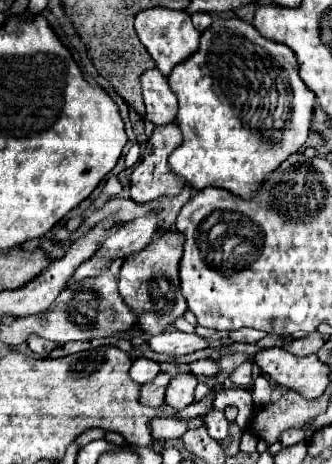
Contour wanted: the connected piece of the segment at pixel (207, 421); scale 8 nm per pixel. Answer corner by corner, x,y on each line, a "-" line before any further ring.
210,410
210,412
204,416
204,426
208,428
208,432
210,432
210,436
212,436
214,440
224,440
224,438
228,438
228,428
230,428
230,424
228,424
228,420
226,420
226,416
224,416
222,410

